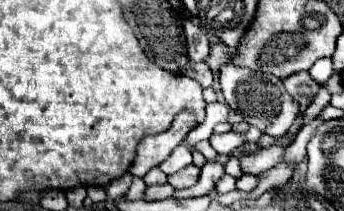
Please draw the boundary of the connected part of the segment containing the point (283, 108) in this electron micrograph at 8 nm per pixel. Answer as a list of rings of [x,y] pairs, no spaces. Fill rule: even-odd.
[[[224,64],[220,68],[220,86],[222,86],[226,104],[232,110],[236,110],[238,114],[242,114],[242,118],[250,126],[256,126],[258,130],[262,130],[264,134],[270,134],[270,136],[284,136],[300,112],[298,100],[292,100],[292,96],[286,92],[282,80],[272,74],[252,72],[250,68]]]

